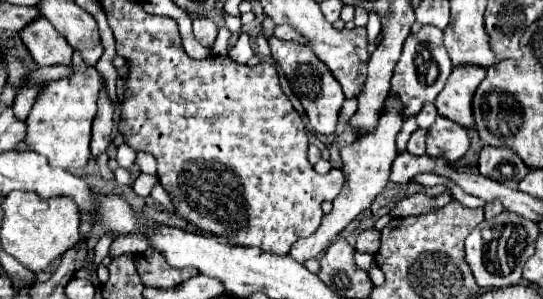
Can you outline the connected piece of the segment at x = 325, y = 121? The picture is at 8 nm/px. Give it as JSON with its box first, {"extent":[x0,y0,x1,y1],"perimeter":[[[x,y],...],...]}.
{"extent":[268,36,344,134],"perimeter":[[[270,36],[268,44],[272,50],[272,58],[282,68],[292,92],[302,102],[312,128],[322,134],[332,134],[338,124],[338,112],[344,102],[344,92],[342,92],[340,84],[336,82],[336,78],[332,76],[332,72],[304,44],[298,44],[292,40],[280,40],[276,36]]]}

